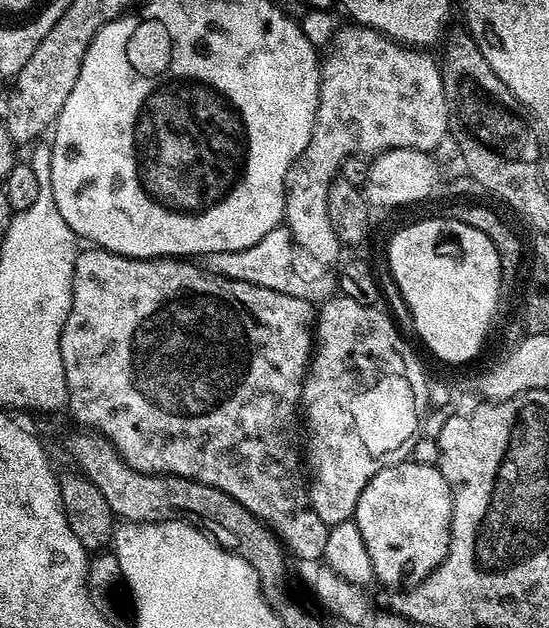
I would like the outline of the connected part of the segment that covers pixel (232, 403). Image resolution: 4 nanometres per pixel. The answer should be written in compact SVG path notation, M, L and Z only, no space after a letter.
M102 248L80 249L75 256L71 281L71 307L61 328L61 364L67 381L66 409L71 410L80 427L86 428L113 444L125 464L146 474L172 474L201 484L209 484L240 502L254 518L259 519L292 555L310 564L322 559L327 527L313 512L308 483L303 483L304 459L301 457L301 399L303 380L313 353L313 327L317 317L306 298L294 298L257 284L229 280L220 274L204 270L202 265L179 256L161 258L127 258Z

